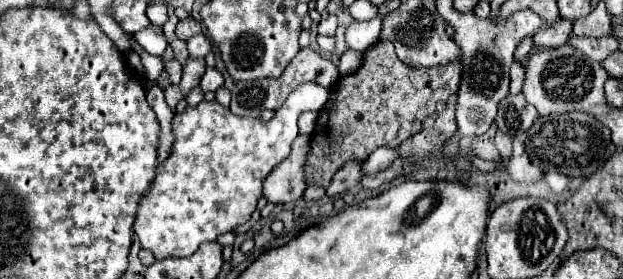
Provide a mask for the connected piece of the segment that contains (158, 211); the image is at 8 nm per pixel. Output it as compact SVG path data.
M307 82L287 96L281 110L275 110L275 116L269 122L263 122L261 118L235 116L227 106L221 106L215 100L203 100L197 106L189 106L183 114L175 114L175 140L171 146L171 156L167 162L161 162L157 166L155 182L151 182L151 186L139 200L139 210L135 214L133 232L139 236L141 248L151 250L157 260L183 258L191 256L201 242L213 242L219 234L231 232L235 226L247 222L251 212L257 208L257 200L261 198L261 184L265 176L291 152L291 144L299 134L299 114L305 110L319 112L325 106L327 98L329 88Z

